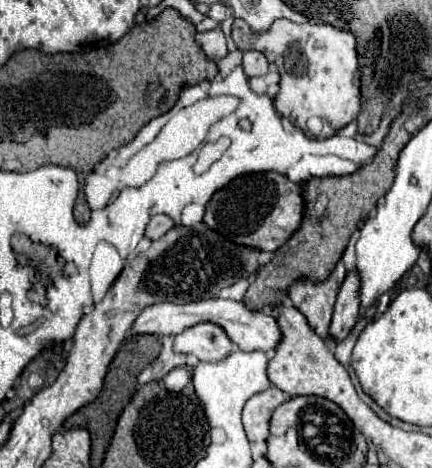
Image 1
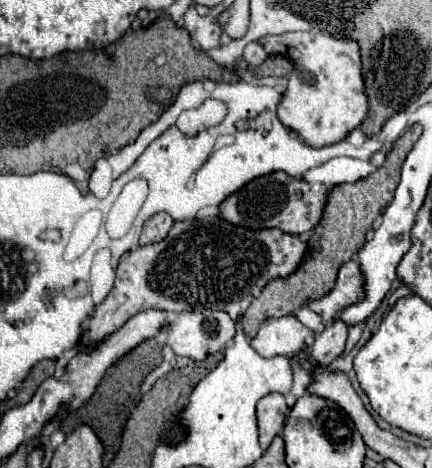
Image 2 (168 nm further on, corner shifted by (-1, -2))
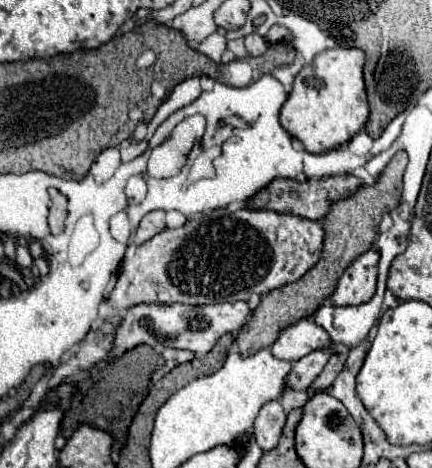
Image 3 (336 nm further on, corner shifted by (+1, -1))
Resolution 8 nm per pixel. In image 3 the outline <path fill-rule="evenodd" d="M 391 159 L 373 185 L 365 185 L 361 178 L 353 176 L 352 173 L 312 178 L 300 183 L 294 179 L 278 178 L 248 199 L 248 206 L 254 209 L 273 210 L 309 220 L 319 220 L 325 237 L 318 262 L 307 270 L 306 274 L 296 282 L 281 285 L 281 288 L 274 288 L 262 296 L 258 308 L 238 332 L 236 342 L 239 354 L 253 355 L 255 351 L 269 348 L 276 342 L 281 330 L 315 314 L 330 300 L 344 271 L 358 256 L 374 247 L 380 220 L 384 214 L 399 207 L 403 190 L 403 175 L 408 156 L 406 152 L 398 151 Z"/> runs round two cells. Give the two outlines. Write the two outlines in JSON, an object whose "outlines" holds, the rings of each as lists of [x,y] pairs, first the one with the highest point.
{"outlines":[[[[398,151],[391,159],[384,171],[377,176],[376,184],[364,184],[358,188],[354,196],[332,204],[328,214],[321,221],[325,237],[318,262],[296,282],[281,285],[281,288],[274,288],[262,296],[258,308],[252,312],[238,332],[236,342],[239,354],[253,355],[255,351],[269,348],[276,342],[281,330],[315,314],[327,300],[330,300],[344,271],[358,256],[374,247],[380,220],[384,214],[399,207],[403,190],[403,175],[408,164],[408,156],[406,152]]],[[[352,173],[326,176],[320,179],[312,178],[300,183],[294,179],[278,178],[272,181],[268,187],[260,190],[253,198],[249,198],[247,203],[254,209],[273,210],[274,212],[295,214],[295,216],[302,216],[309,220],[322,221],[334,202],[354,196],[362,185],[364,185],[363,180],[353,176]]]]}

